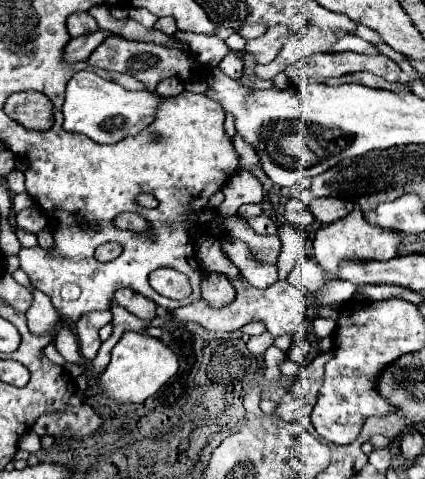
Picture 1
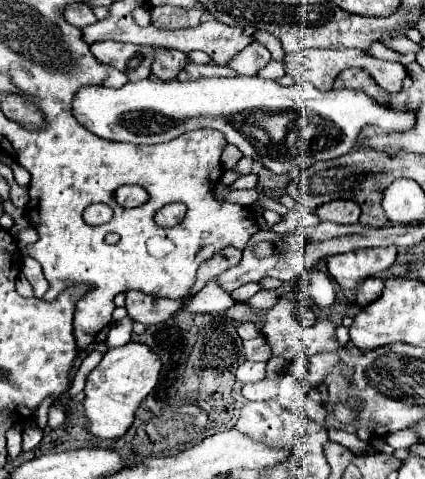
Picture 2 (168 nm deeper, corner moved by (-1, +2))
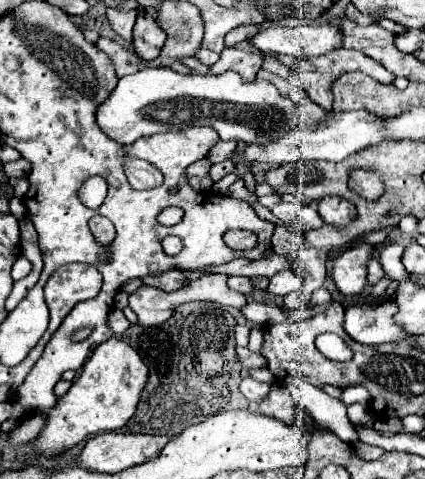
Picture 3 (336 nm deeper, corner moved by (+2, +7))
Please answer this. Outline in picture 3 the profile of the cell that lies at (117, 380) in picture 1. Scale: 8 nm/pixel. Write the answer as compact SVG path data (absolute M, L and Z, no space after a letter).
M112 337L98 345L84 363L80 377L72 383L68 393L46 411L46 425L36 437L34 449L46 457L52 457L66 451L68 447L74 447L90 435L122 429L134 415L146 381L148 367L138 351L134 351L128 343Z

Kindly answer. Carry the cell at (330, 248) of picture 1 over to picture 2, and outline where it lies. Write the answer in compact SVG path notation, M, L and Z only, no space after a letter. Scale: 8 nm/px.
M363 248L327 258L327 268L333 280L343 290L353 290L365 278L371 278L387 270L397 258L397 248Z

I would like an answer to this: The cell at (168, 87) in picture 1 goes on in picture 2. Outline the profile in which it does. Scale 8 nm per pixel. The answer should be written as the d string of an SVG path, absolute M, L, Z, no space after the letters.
M155 48L155 60L153 60L153 74L161 80L171 80L177 78L177 74L185 68L187 56L179 50L165 50L165 48Z

